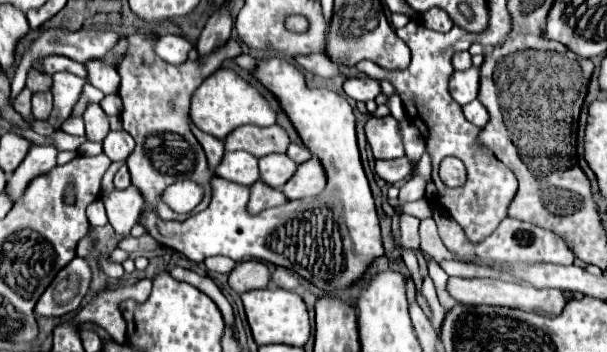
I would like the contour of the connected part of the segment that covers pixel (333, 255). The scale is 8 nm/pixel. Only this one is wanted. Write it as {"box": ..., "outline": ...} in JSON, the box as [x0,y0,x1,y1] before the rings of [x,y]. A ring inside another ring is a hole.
{"box":[138,57,384,293],"outline":[[[280,57],[258,59],[252,75],[278,99],[304,147],[316,155],[326,169],[326,189],[322,195],[288,201],[280,207],[250,215],[246,211],[250,189],[214,177],[210,181],[212,201],[202,213],[182,223],[162,221],[156,211],[146,205],[138,223],[158,243],[176,249],[196,263],[212,255],[226,255],[234,261],[260,259],[290,269],[324,293],[346,289],[362,279],[374,259],[384,255],[374,197],[360,163],[352,107],[334,91],[308,87],[304,75]]]}

